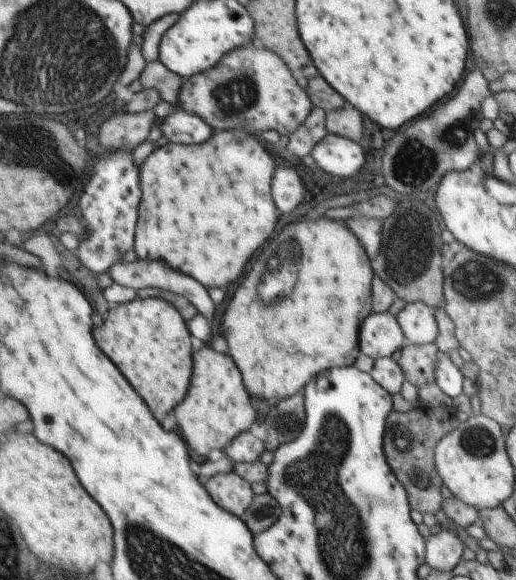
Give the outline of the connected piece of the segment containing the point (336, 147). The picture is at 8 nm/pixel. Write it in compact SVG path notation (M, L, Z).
M331 133L316 143L308 159L331 179L337 176L341 183L357 177L367 163L360 144Z

